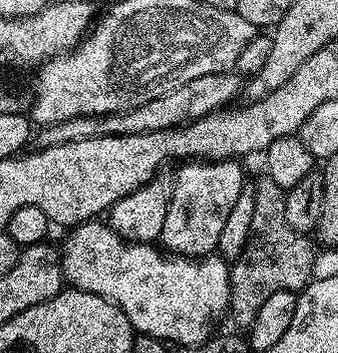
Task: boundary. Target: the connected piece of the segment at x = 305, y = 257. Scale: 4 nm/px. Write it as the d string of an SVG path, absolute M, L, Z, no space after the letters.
M262 176L260 180L255 185L255 211L246 246L229 270L227 313L233 316L234 323L238 325L236 328L241 331L248 330L249 325L255 323L259 307L263 307L263 302L275 295L275 291L300 291L313 280L314 242L306 234L296 233L287 227L287 219L283 219L285 190L279 188L270 177Z

